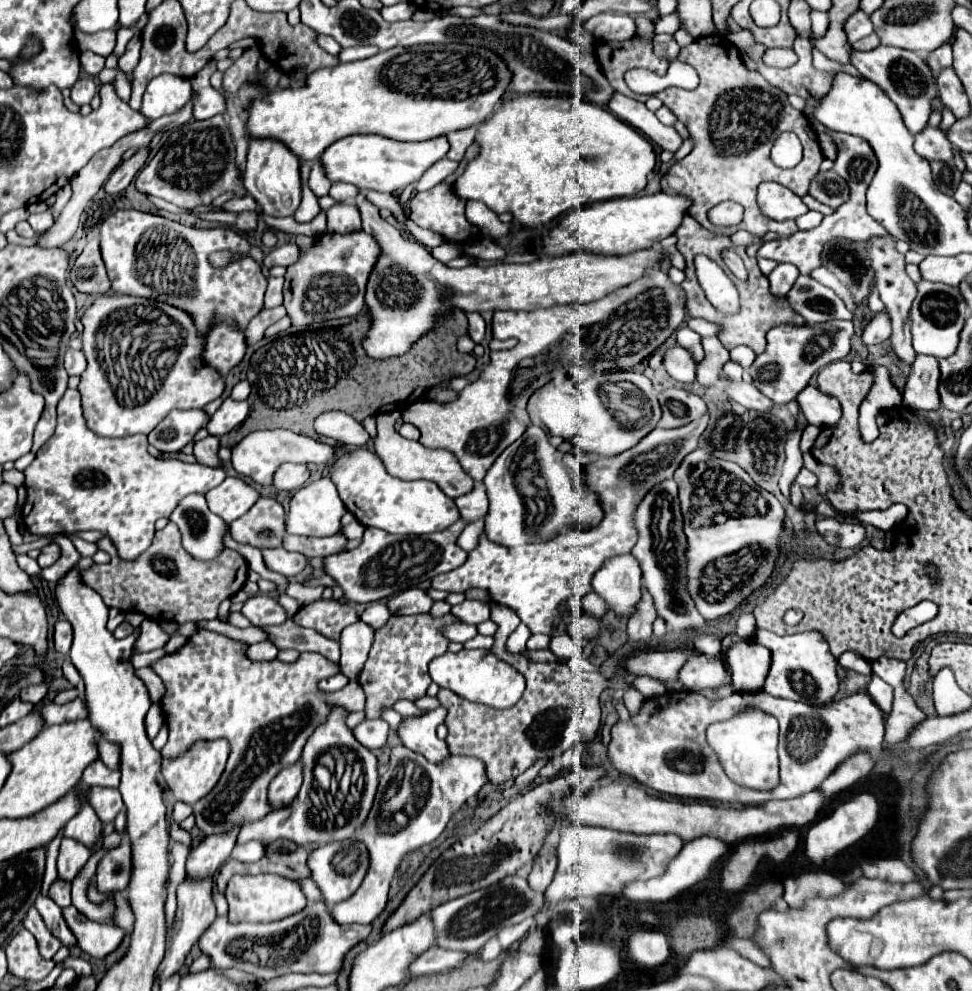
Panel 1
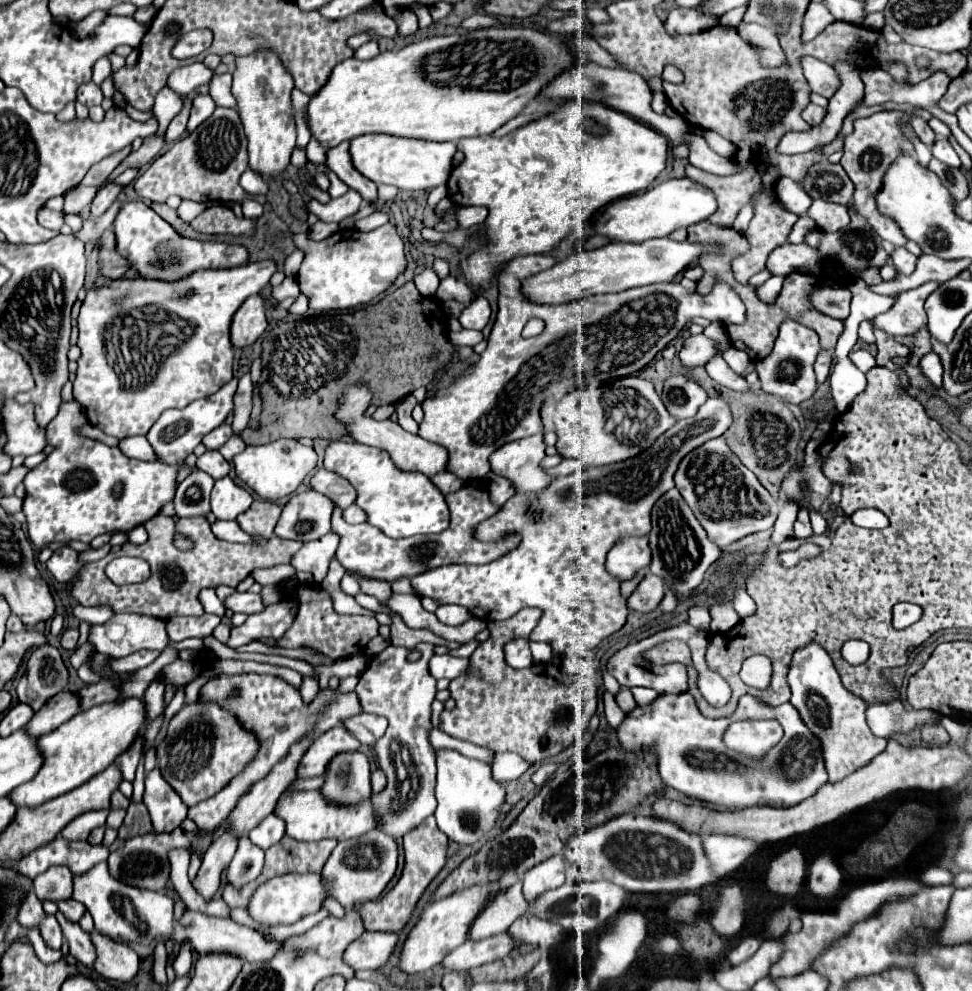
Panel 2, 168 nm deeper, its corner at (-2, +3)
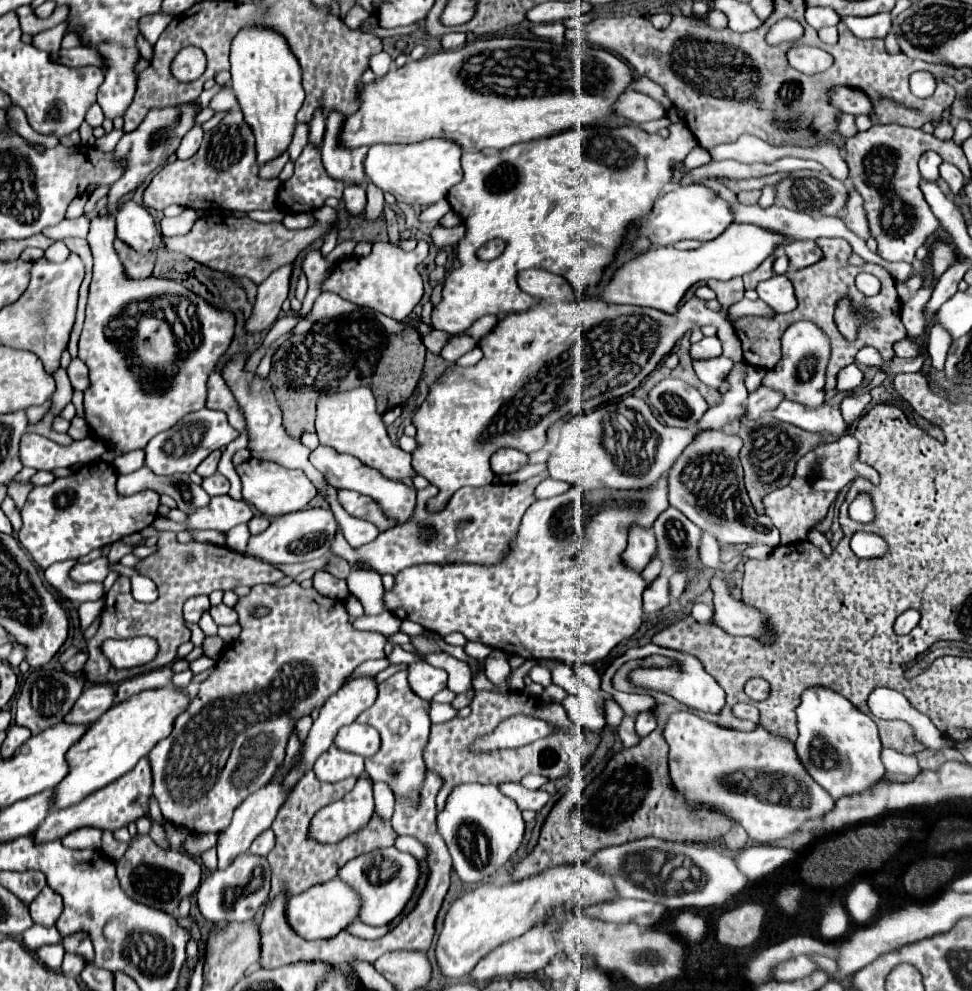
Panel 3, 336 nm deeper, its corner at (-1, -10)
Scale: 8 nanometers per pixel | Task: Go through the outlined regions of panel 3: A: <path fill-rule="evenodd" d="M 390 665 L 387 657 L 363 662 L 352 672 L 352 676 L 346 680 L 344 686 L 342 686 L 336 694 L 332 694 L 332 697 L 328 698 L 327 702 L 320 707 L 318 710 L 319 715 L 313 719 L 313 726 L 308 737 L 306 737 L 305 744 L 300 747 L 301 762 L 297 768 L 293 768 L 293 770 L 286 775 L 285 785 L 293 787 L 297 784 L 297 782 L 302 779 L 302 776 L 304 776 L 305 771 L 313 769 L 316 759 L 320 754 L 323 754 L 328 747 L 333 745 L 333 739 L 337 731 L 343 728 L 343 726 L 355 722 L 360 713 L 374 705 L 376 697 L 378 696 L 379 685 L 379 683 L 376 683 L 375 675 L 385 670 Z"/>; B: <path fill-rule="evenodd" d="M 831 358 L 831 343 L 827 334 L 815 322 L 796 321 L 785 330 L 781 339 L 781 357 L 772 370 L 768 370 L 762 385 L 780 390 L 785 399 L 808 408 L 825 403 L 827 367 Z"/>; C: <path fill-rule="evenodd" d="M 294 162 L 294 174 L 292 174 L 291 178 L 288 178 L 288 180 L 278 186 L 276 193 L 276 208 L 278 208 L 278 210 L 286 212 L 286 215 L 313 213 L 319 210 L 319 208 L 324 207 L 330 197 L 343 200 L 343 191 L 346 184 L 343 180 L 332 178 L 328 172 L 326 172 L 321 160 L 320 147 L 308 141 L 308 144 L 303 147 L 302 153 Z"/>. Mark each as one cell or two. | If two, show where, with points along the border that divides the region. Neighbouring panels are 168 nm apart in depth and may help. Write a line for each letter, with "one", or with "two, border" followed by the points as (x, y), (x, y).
A: two, border (374, 677), (372, 675), (360, 675), (346, 682)
B: one
C: one

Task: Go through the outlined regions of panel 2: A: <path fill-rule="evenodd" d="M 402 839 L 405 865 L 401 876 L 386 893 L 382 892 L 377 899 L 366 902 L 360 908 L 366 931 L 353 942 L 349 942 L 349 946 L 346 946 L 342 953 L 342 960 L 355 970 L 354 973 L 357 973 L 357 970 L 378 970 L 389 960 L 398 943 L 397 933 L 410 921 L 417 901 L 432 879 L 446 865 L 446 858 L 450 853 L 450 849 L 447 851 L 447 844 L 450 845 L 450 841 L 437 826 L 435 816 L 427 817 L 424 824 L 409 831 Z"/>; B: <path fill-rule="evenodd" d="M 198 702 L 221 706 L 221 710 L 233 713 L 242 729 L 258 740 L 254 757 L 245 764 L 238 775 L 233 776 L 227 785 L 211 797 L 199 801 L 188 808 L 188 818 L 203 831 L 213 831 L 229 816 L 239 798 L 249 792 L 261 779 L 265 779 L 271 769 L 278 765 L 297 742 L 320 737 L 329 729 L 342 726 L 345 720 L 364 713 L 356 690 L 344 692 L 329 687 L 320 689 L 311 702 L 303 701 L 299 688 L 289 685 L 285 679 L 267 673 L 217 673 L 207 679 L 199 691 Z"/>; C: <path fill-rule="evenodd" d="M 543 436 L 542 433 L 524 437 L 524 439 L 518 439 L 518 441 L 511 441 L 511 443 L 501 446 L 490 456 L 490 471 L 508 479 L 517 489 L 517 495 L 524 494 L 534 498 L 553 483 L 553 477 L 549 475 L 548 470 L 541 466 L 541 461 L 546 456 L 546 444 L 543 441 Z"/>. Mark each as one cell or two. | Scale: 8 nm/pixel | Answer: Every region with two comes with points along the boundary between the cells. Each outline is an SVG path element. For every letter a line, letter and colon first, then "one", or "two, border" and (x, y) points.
A: two, border (366, 931), (385, 930), (396, 933)
B: one
C: one

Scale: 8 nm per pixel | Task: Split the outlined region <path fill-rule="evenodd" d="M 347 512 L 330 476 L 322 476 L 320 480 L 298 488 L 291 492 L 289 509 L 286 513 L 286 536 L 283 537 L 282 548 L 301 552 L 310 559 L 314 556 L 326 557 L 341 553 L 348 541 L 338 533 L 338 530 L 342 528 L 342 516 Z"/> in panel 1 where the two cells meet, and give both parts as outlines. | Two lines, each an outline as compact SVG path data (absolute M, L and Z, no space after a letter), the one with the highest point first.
M322 476L320 480L304 485L291 492L289 509L286 513L286 535L309 537L330 537L342 528L342 516L348 510L339 497L337 487L330 476Z
M336 533L330 537L286 535L282 540L282 548L301 552L311 559L314 556L326 557L341 553L341 551L344 551L347 543L348 541L340 533Z

